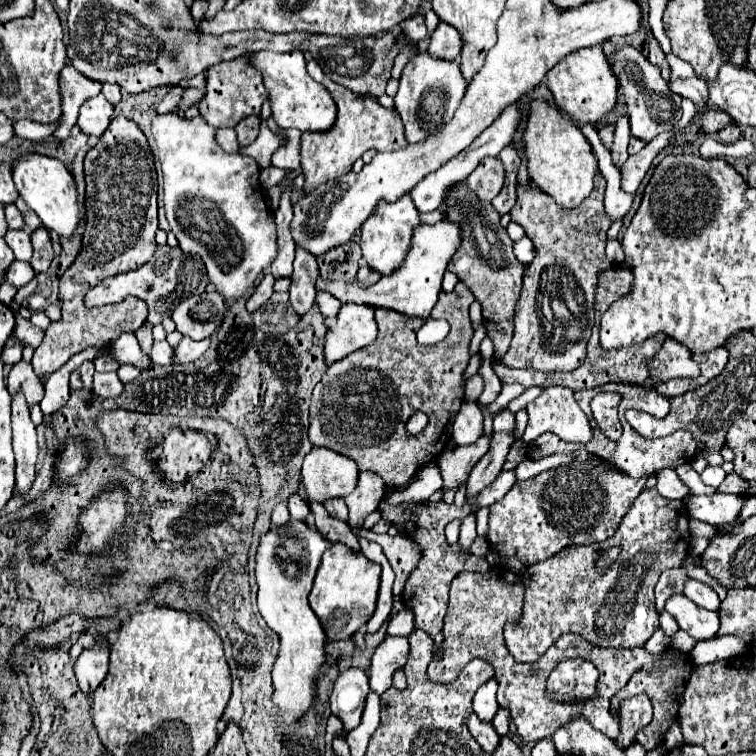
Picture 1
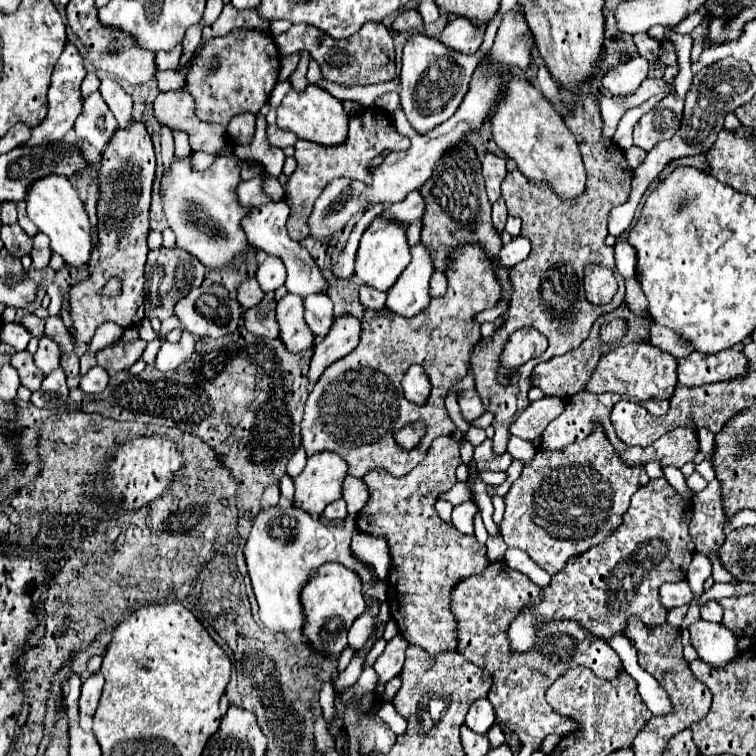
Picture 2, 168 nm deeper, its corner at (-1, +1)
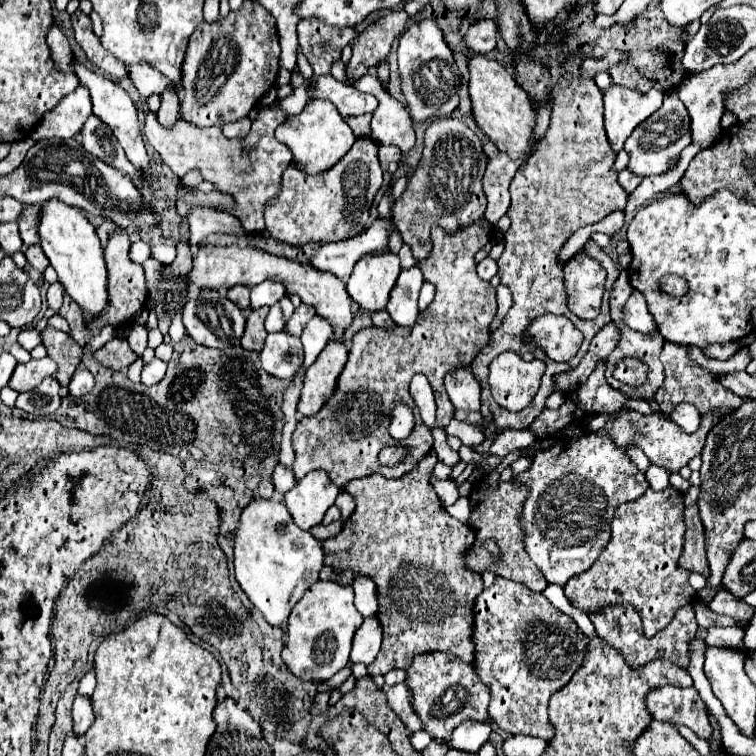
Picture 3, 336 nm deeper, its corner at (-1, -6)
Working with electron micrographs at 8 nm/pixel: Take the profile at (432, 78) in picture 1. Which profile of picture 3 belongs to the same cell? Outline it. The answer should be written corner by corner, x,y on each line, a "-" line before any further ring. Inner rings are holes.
432,19
412,23
400,37
398,69
402,75
402,93
408,101
410,117
416,123
424,123
430,117
450,117
458,107
464,77
452,59
452,51
446,45
440,27

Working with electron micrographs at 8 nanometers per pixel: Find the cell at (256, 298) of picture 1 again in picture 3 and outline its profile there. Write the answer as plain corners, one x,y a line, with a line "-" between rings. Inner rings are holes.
236,285
236,287
228,289
226,297
228,297
232,303
236,303
242,311
246,311
246,309
250,307
250,289
248,289
246,285

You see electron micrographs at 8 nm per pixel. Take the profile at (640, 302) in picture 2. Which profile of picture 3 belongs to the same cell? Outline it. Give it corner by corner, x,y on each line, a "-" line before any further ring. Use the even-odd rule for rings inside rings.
632,291
628,303
624,305
624,321
630,329
640,333
652,333
652,329
656,329
654,319
650,317
650,311
646,309
646,299
642,297
642,293

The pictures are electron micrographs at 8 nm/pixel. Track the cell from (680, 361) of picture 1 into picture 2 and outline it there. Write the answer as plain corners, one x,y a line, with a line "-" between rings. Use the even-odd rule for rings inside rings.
650,342
618,346
600,358
600,364
594,370
586,390
594,394
616,392
616,394
636,396
638,400
666,400
672,396
676,388
676,368
678,368
678,358
672,356
670,352
662,352
658,346

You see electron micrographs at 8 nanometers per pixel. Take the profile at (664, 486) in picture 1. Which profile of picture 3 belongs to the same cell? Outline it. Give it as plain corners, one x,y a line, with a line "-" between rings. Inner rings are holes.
630,445
630,447
626,449
626,455
628,455
628,457
632,459
632,463
634,463
634,465
638,465
642,471
644,471
644,469
648,469
650,461
648,461
648,457
646,457
638,447
632,447
632,445

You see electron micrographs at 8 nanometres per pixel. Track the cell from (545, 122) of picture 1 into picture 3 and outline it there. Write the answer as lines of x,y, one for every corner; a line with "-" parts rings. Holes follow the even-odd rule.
468,55
468,93
472,101
472,115
480,131
492,139
500,151
510,157
522,157
526,149
530,149
528,139
536,123
536,111
530,105
530,99
524,89
520,89
506,67
486,55

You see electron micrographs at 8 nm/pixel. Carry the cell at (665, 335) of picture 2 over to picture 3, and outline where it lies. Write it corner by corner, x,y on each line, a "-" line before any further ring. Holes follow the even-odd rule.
690,347
690,359
696,361
702,369
716,375
716,373
736,373
736,371
746,369
746,365
752,361
752,353
748,347
742,347
740,351
734,353
734,357
726,359
726,361
714,361
714,359
708,359
706,355
702,355
702,351
698,347

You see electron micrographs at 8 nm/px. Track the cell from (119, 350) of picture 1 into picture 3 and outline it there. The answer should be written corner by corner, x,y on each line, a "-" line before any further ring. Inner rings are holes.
134,325
132,333
128,335
128,343
130,343
132,351
134,351
138,357
140,357
140,355
144,353
144,349
146,349
146,335
148,335
148,331
146,331
146,327
142,327
142,325

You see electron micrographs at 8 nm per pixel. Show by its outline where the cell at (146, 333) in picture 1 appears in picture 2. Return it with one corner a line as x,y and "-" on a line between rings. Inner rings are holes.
138,338
134,342
118,340
118,342
106,346
104,350
100,350
100,354
96,354
96,360
106,370
128,370
134,362
138,362
142,358
144,348
146,348
146,340
142,340
142,338

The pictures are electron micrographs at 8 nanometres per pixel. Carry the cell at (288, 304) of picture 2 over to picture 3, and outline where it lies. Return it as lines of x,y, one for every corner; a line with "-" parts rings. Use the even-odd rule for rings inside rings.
286,331
270,333
260,351
262,369
278,379
290,379
302,367
302,343

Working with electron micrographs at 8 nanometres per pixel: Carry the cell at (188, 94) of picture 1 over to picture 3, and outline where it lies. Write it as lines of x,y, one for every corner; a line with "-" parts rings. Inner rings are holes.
290,85
278,87
276,101
270,107
262,107
258,111
258,117
254,119
254,125
250,133
244,139
226,139
220,127
196,127
186,123
182,125
182,119
172,129
164,129
154,113
146,115
146,127
144,135
146,141
162,155
164,163
178,175
184,177
188,171
198,169
202,179
212,183
216,191
232,195
234,207
228,211
234,215
244,231
248,233
264,233
264,207
274,193
280,189
280,179
286,167
292,163
290,149
276,141
274,129
288,119
288,115
278,107
278,101
292,93

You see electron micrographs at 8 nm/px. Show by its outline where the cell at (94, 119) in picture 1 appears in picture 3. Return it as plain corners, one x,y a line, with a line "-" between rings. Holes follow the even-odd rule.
90,115
90,119
82,127
82,147
100,161
104,161
106,165
112,165
124,171
130,179
136,179
136,169
126,159
124,149
120,147
112,129
106,123
98,121
94,115

